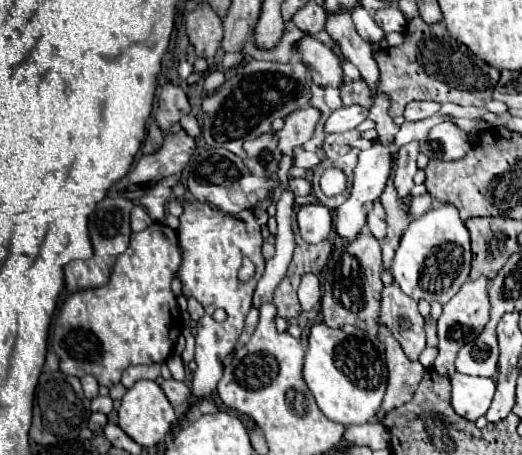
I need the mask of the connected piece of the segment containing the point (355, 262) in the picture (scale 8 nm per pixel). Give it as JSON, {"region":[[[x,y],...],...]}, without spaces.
{"region":[[[362,231],[354,241],[344,243],[334,249],[328,267],[324,267],[320,275],[320,283],[324,289],[322,297],[322,315],[328,327],[354,325],[358,329],[374,329],[378,325],[380,315],[380,293],[382,293],[382,253],[380,241],[372,237],[372,233]]]}

